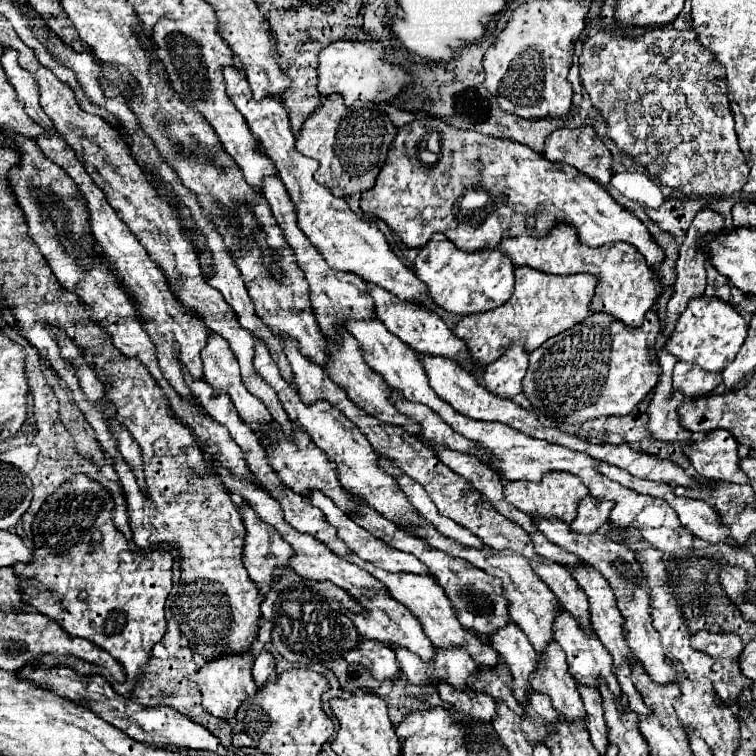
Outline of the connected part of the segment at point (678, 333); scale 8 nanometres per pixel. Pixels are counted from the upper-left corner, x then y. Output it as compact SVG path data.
M696 298L688 304L688 308L680 314L674 332L666 340L666 350L674 354L680 362L696 364L708 372L722 372L738 354L744 338L746 338L748 322L738 314L738 310L720 300L720 298Z

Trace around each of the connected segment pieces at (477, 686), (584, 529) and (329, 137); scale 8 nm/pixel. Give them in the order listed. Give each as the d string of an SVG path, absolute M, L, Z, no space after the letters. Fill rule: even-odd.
M502 662L496 666L496 670L480 668L480 682L472 682L472 690L490 694L494 700L504 702L510 710L515 710L515 713L519 716L523 716L524 714L523 707L520 706L520 704L516 702L516 698L514 698L510 670L508 670L508 666L504 666Z
M592 496L584 498L584 502L580 502L578 518L570 526L572 532L574 534L592 534L592 532L596 532L608 520L610 510L612 510L612 502L608 502L608 500L598 500L598 498L592 498Z
M332 94L306 118L304 128L296 138L296 150L320 162L314 174L318 184L326 186L334 196L346 198L358 192L368 192L374 186L394 136L396 126L380 106L374 102L344 106L340 94Z

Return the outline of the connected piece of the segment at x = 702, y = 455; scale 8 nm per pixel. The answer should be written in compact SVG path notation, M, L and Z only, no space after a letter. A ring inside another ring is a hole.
M714 430L706 434L704 440L694 442L684 448L696 474L714 482L750 484L748 476L740 470L738 442L726 430Z

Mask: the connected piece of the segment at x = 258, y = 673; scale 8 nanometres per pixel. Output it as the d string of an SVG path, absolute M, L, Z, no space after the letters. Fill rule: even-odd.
M262 650L262 652L256 656L252 674L254 674L254 682L258 684L258 688L262 688L264 682L270 680L270 676L274 674L274 666L276 666L276 662L274 662L274 656L272 656L270 652Z

